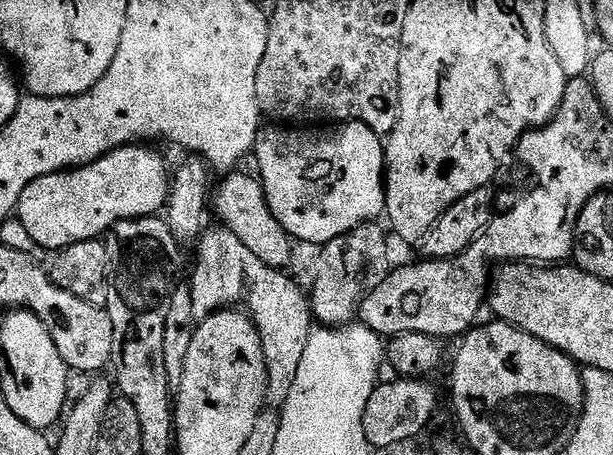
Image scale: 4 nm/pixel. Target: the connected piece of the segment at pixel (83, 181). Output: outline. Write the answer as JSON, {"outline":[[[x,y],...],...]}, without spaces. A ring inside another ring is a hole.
{"outline":[[[148,144],[123,146],[88,166],[77,166],[75,170],[66,170],[63,174],[51,174],[34,180],[34,184],[22,192],[18,207],[18,217],[22,224],[26,224],[26,232],[30,232],[30,236],[34,236],[45,251],[59,252],[79,242],[107,235],[117,222],[159,215],[168,201],[170,170],[164,167],[163,156],[152,149],[156,148]]]}

